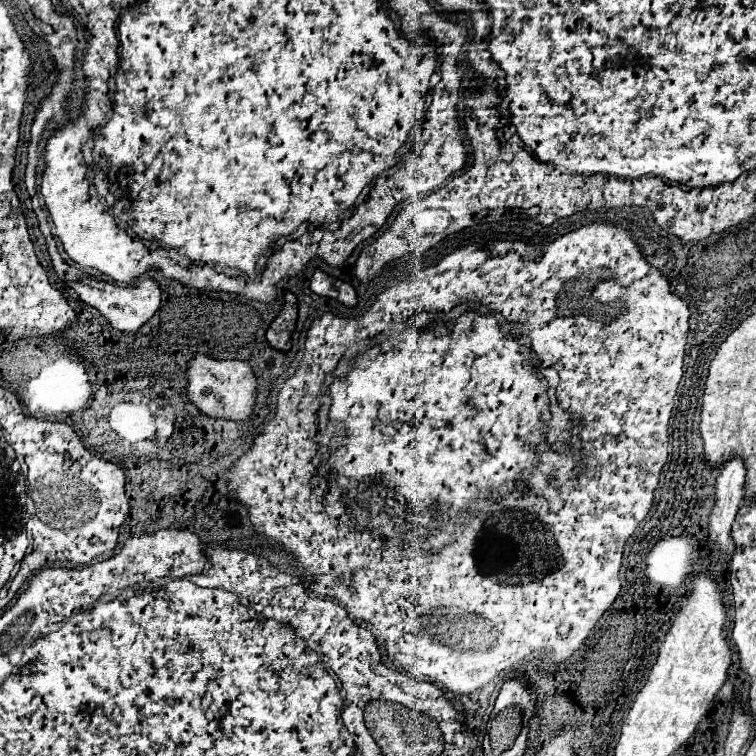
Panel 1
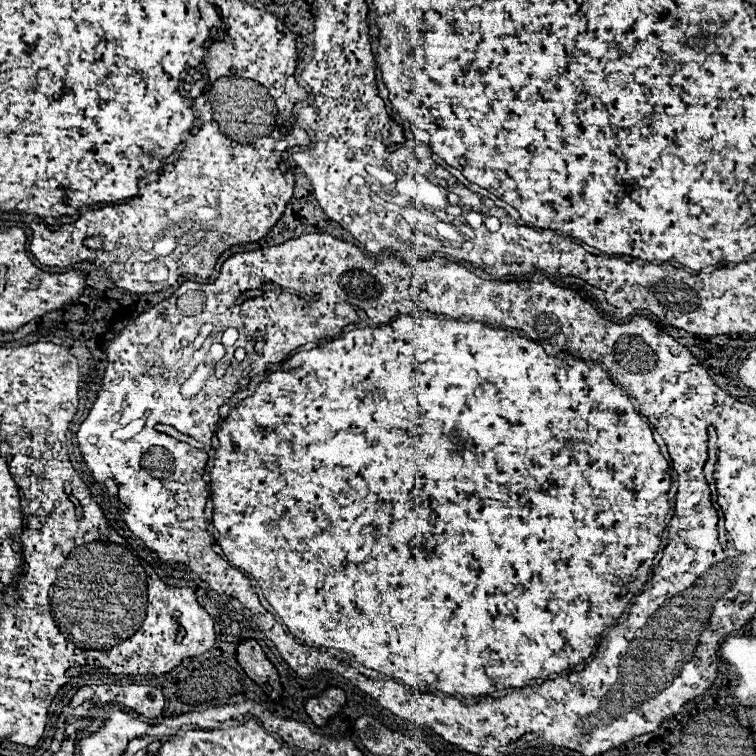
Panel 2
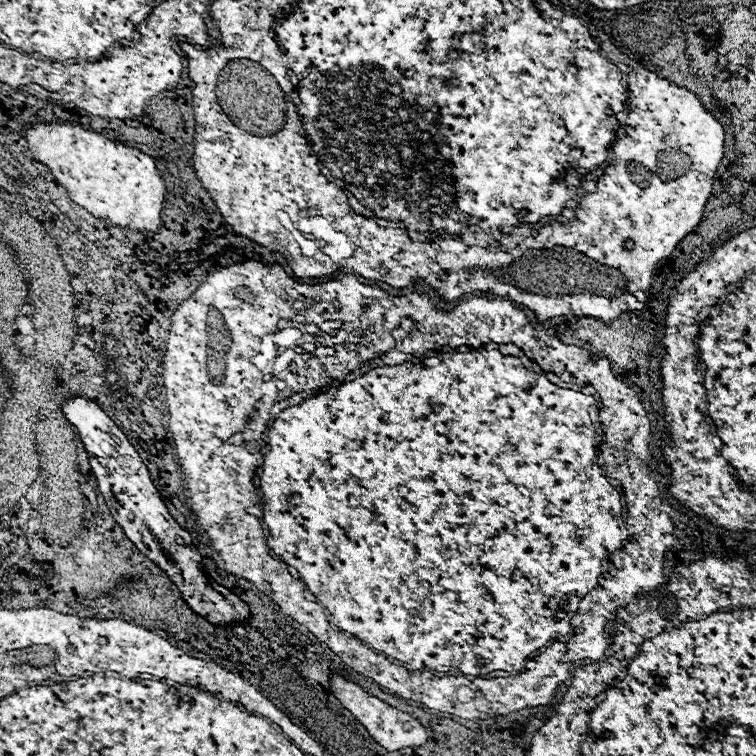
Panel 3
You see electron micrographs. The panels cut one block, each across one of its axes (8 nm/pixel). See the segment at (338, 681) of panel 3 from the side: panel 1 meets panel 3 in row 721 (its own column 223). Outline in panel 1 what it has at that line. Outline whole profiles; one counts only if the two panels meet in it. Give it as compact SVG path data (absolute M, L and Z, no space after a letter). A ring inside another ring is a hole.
M196 354L186 370L188 400L204 414L228 420L246 420L252 414L256 378L248 362L242 360L214 360L206 354Z

